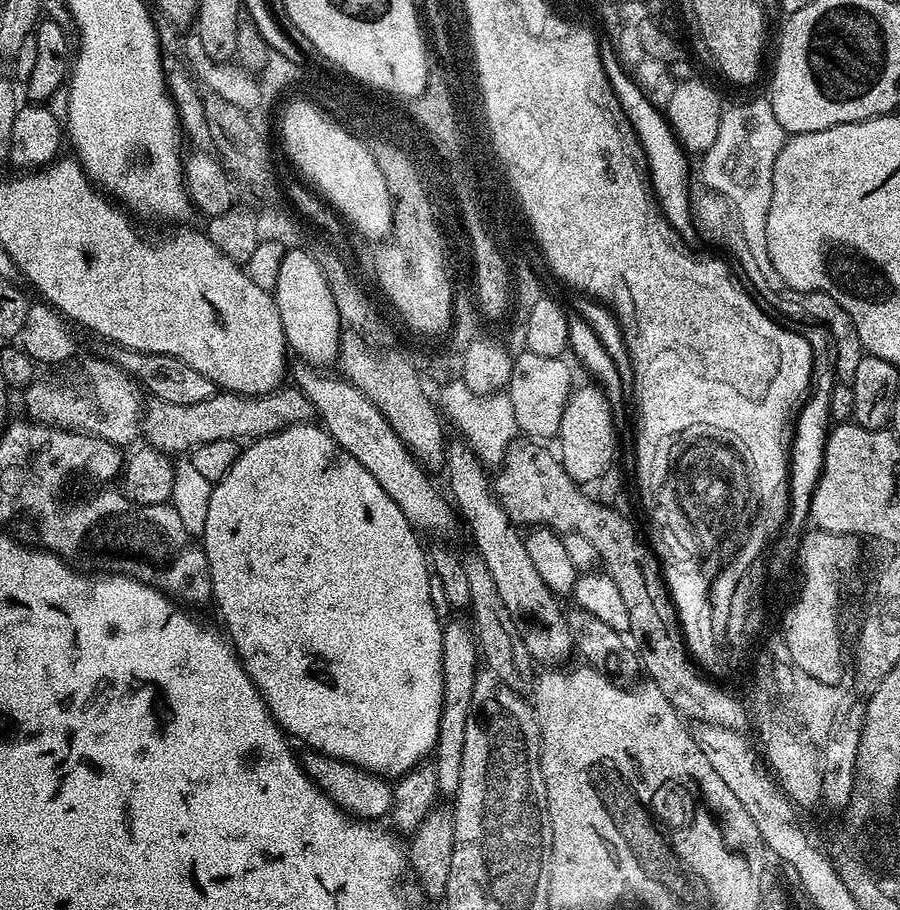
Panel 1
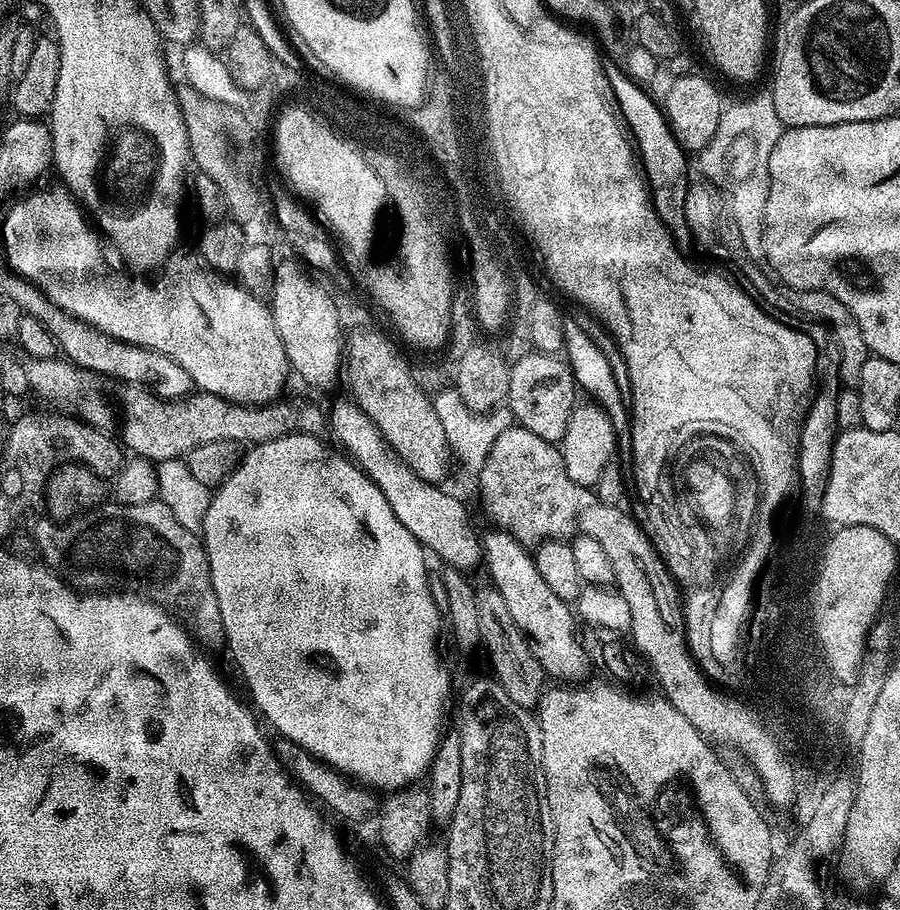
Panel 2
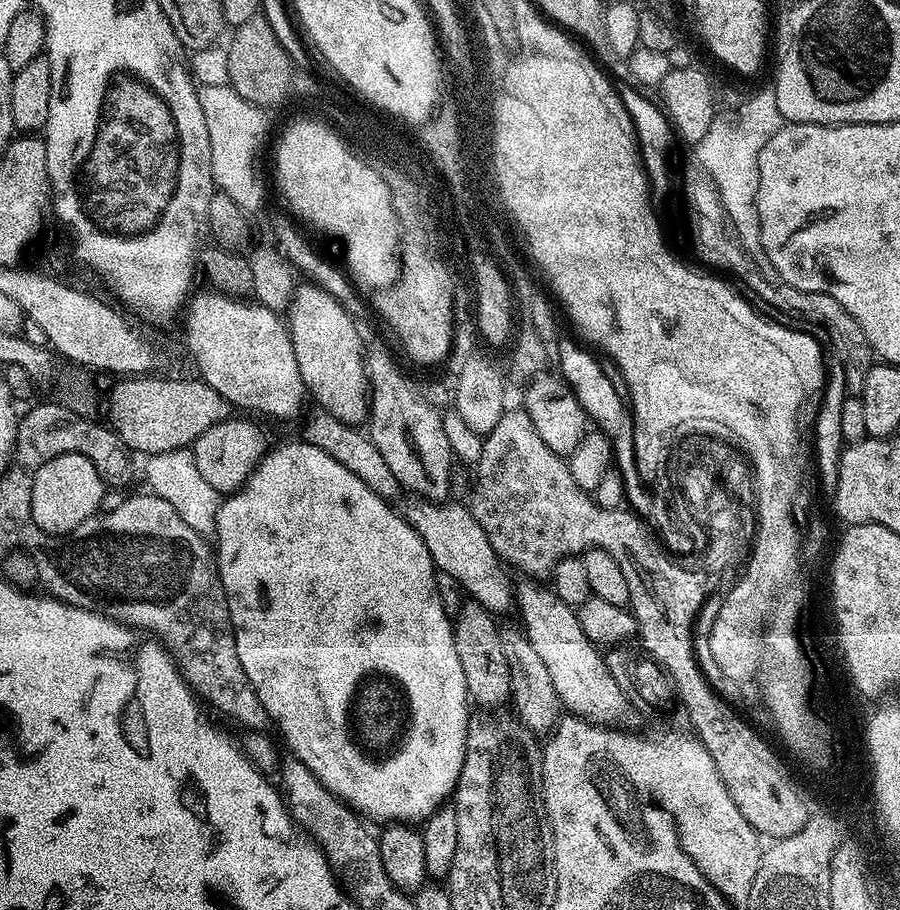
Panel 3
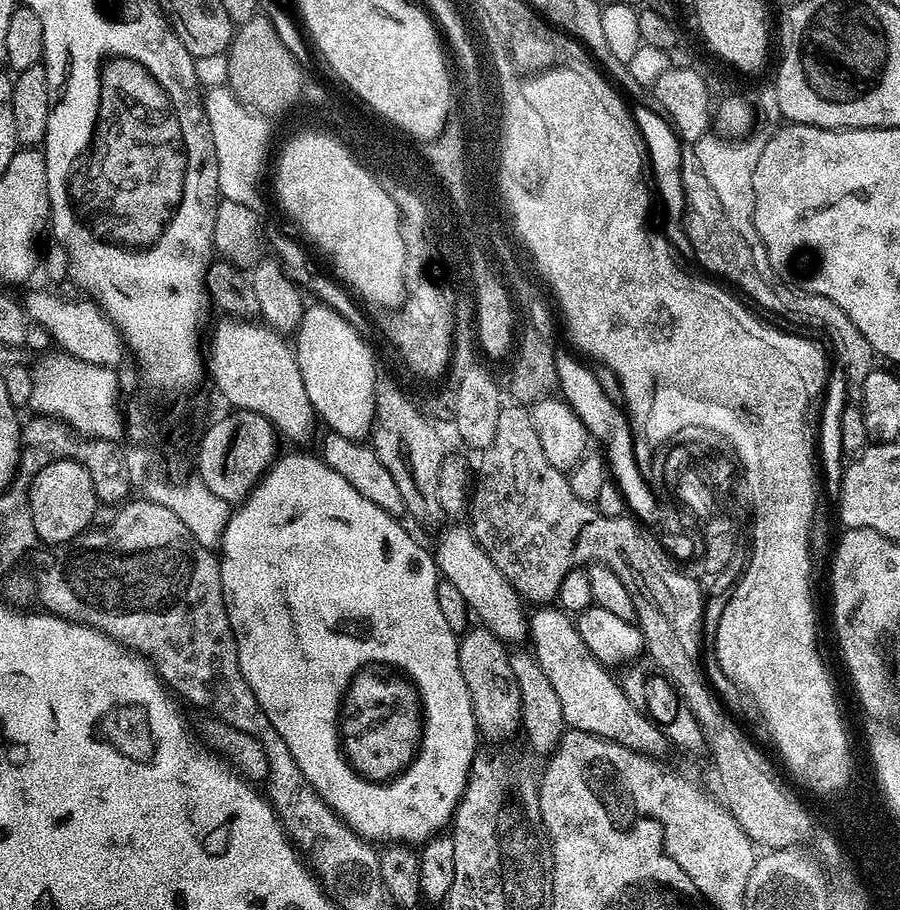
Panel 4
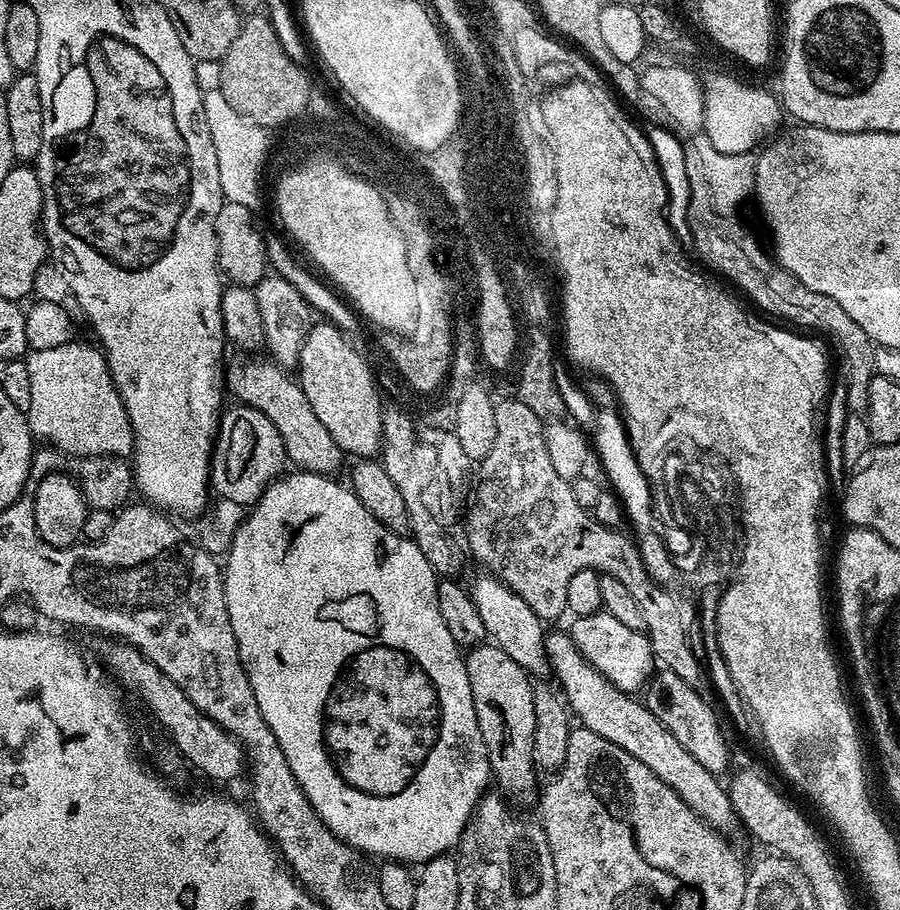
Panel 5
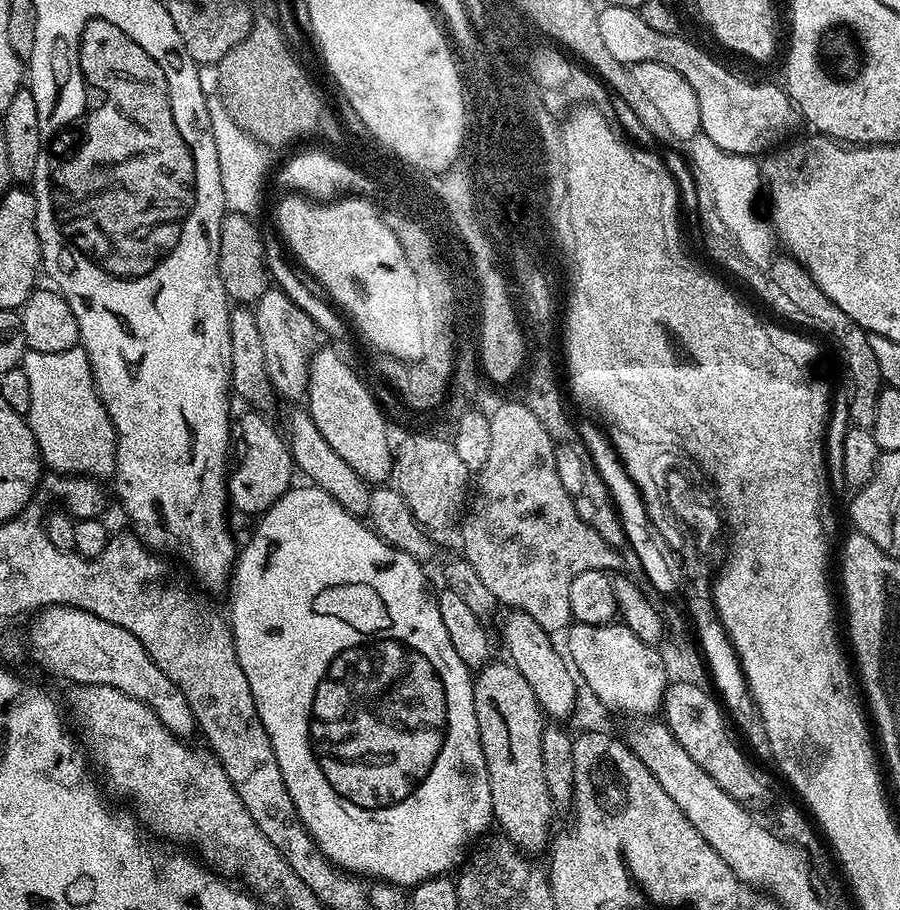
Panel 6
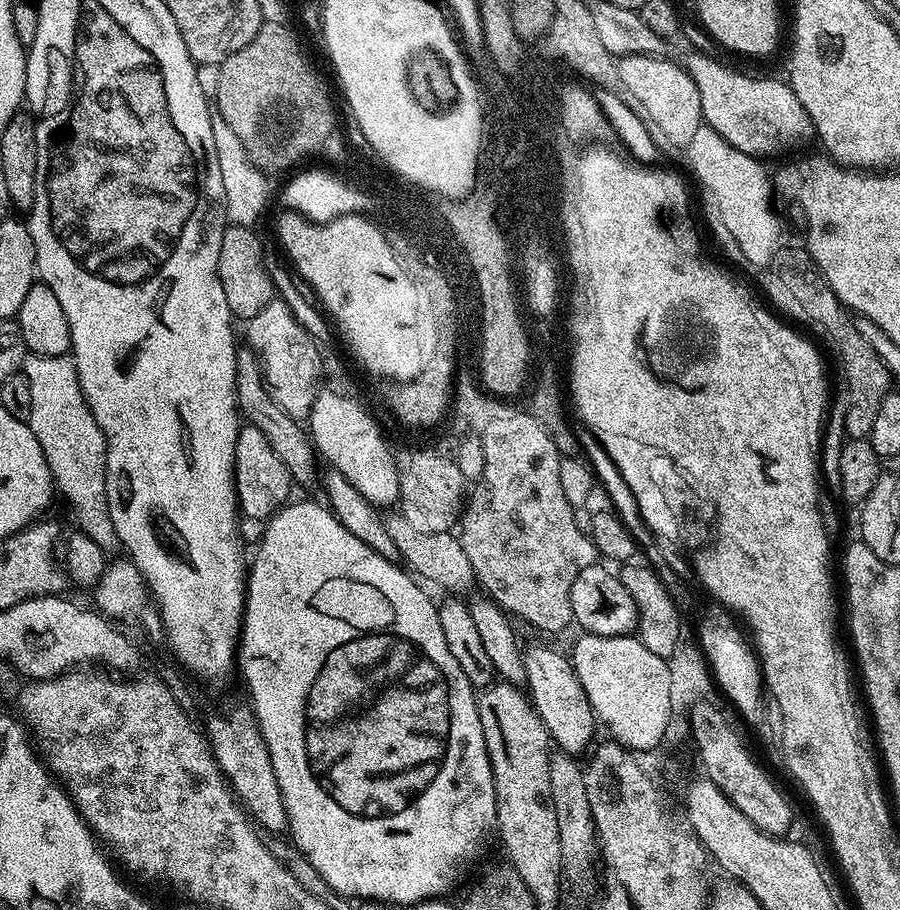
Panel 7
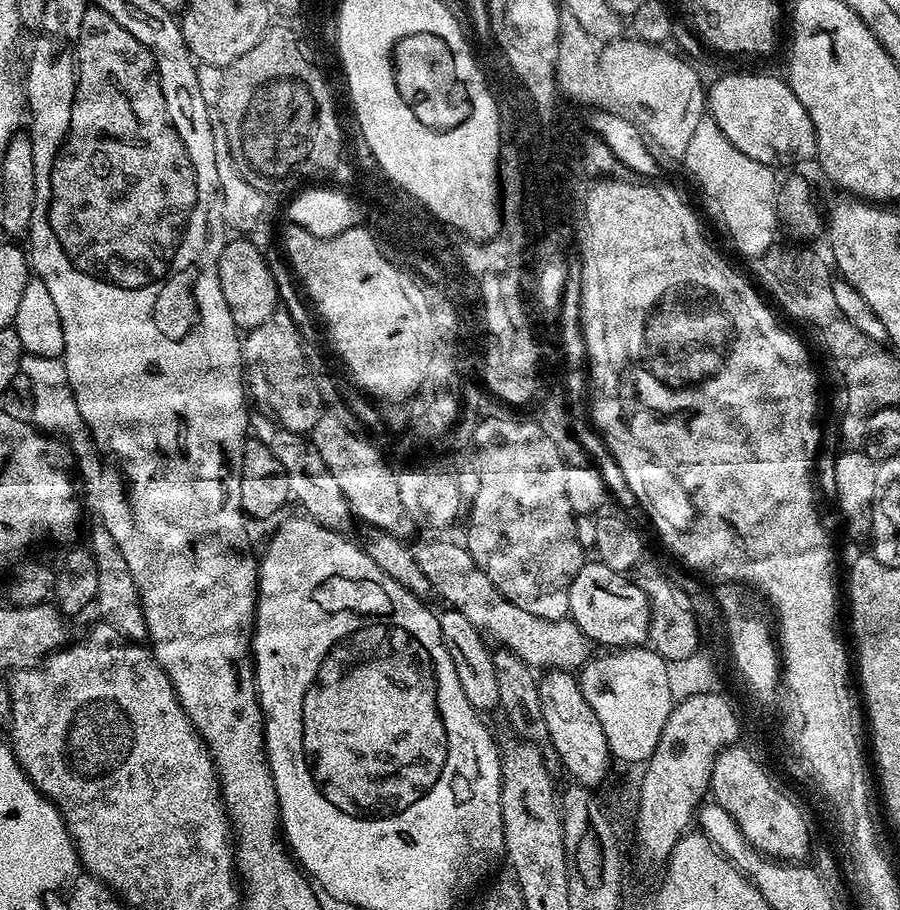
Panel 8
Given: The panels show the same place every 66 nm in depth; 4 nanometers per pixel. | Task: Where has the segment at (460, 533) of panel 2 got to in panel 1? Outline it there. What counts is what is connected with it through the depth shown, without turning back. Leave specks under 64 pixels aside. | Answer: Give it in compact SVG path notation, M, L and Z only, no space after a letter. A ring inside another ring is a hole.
M300 366L294 380L295 387L303 390L306 398L310 398L324 431L330 433L342 450L346 450L354 459L362 462L370 474L374 474L378 486L382 486L382 490L394 498L413 528L421 533L450 531L458 516L449 497L440 496L439 490L423 472L424 468L414 459L412 451L397 437L375 404L368 401L363 392L348 379L336 374L327 376L324 372L327 371Z

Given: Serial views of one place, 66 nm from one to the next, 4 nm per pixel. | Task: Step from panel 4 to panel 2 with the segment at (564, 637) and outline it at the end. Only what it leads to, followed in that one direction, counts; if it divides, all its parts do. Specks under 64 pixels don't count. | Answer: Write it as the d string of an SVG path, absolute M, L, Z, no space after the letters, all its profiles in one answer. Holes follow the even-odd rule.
M492 530L489 536L485 535L482 540L482 558L487 564L491 587L498 589L502 594L502 599L506 601L506 607L510 609L510 618L520 628L520 633L528 640L528 645L532 647L534 658L544 667L545 673L552 676L556 682L580 682L588 672L588 652L584 649L584 644L580 641L580 636L576 633L577 617L570 607L569 601L558 598L558 594L553 594L550 586L542 579L542 574L538 574L538 566L533 553L525 545L519 544L508 532Z

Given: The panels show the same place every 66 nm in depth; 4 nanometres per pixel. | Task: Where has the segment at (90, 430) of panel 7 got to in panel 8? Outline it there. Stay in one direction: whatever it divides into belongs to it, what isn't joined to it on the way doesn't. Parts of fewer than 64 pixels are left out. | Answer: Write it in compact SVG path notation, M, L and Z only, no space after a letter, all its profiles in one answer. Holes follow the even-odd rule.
M23 353L20 357L20 373L30 378L34 397L34 414L31 419L33 425L46 434L56 434L66 439L79 470L86 476L95 477L100 470L99 452L93 442L92 433L85 426L85 420L78 411L63 361ZM99 518L93 519L88 534L88 548L95 558L98 574L98 586L94 601L87 609L87 615L96 616L97 621L114 626L125 639L133 643L141 643L147 639L148 627L145 624L144 612L140 606L140 598L134 580L130 575L129 567L126 566L126 558L122 555L122 550L115 544L115 539L111 537L110 530L107 530L103 521Z

